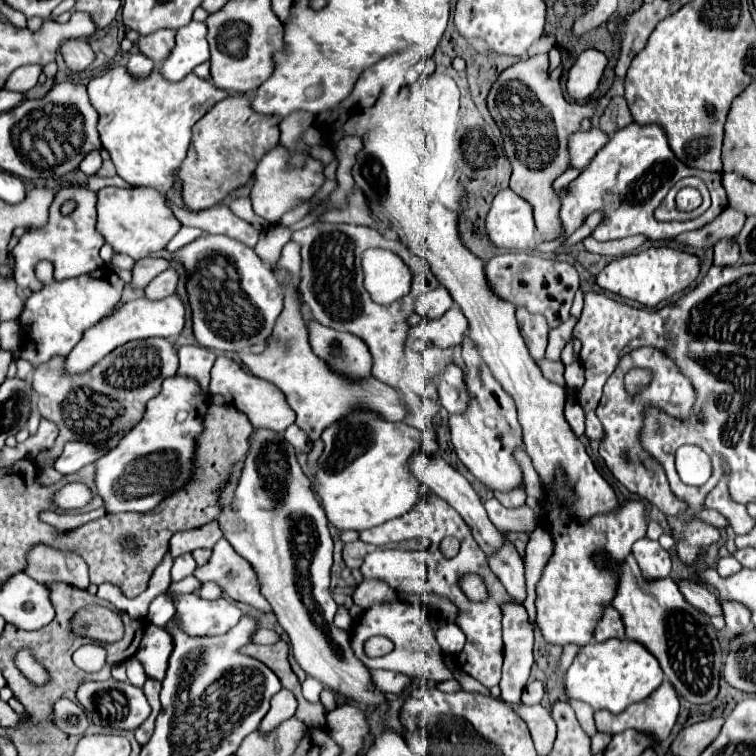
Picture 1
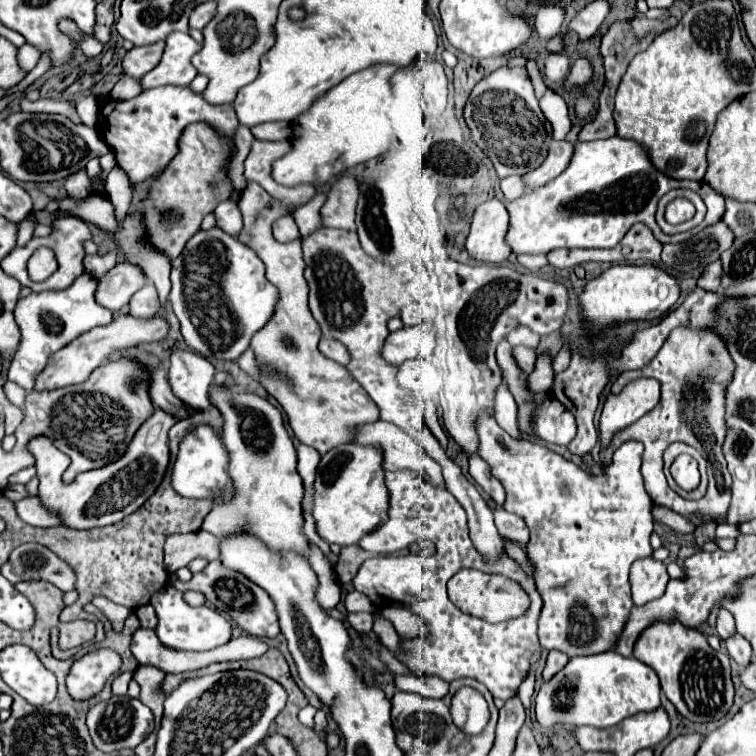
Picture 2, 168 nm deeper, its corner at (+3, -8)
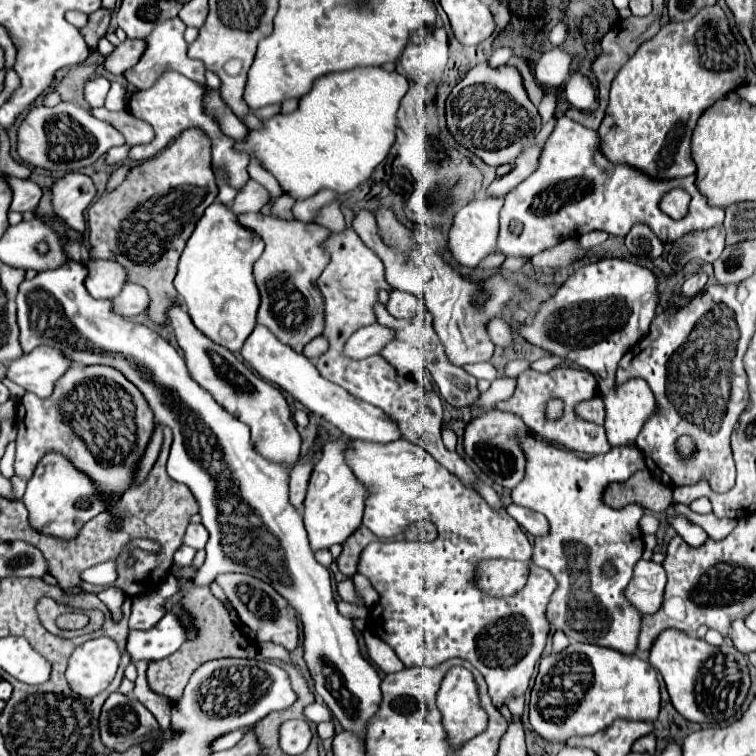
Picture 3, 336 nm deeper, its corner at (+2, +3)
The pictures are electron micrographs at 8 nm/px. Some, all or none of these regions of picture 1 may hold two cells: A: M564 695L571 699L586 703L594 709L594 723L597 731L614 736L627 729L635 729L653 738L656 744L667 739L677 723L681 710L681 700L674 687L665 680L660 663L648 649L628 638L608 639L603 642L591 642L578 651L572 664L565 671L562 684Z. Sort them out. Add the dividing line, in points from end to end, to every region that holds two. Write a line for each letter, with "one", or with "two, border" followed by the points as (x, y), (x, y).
A: two, border (665, 680), (648, 696), (630, 704), (618, 713), (604, 709), (595, 712)

